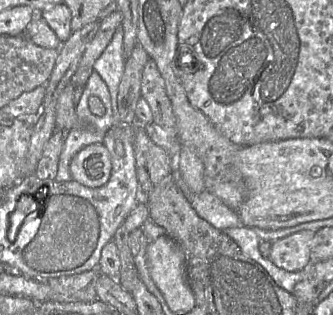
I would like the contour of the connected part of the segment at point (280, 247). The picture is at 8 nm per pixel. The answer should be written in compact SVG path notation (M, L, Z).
M303 230L271 243L268 259L288 272L306 272L311 266L311 243L316 232Z

